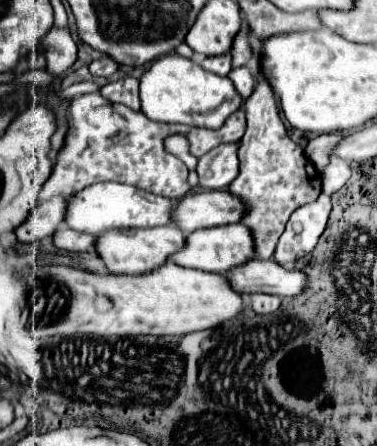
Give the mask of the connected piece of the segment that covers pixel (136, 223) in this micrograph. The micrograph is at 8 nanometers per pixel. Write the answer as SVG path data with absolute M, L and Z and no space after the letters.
M94 183L86 189L82 189L82 193L78 193L78 197L74 197L74 201L70 201L68 205L68 227L72 227L74 231L82 231L82 233L90 233L90 235L100 235L112 229L148 229L148 227L164 227L170 225L174 219L174 209L176 209L176 201L130 187L130 185L122 185L122 183Z

